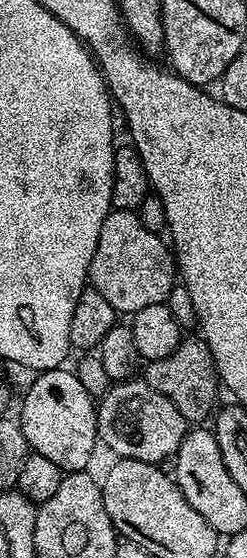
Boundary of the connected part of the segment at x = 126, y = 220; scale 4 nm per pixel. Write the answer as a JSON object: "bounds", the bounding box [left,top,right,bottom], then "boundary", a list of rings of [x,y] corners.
{"bounds":[88,209,176,315],"boundary":[[[114,209],[104,219],[88,281],[97,293],[112,303],[115,314],[133,315],[144,311],[144,307],[163,304],[169,298],[176,284],[176,261],[171,246],[162,239],[140,223],[137,212]]]}

